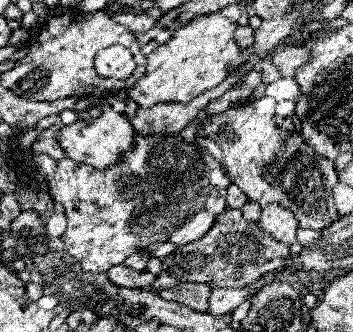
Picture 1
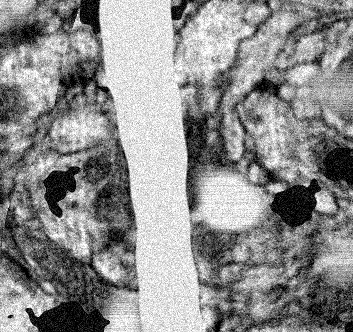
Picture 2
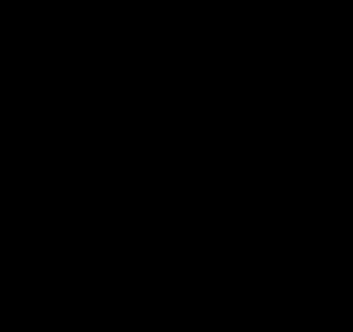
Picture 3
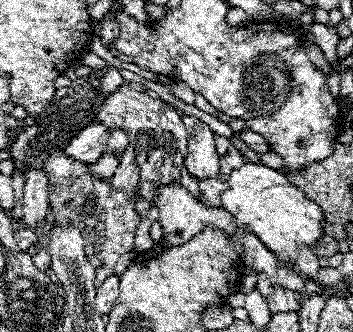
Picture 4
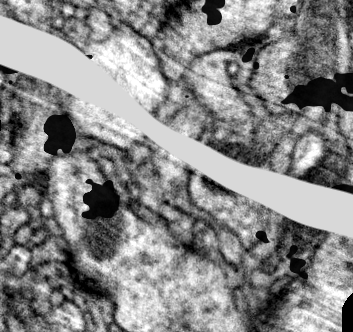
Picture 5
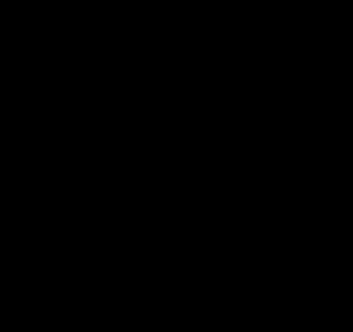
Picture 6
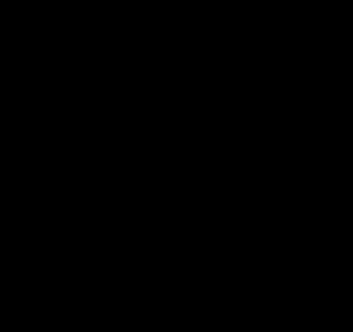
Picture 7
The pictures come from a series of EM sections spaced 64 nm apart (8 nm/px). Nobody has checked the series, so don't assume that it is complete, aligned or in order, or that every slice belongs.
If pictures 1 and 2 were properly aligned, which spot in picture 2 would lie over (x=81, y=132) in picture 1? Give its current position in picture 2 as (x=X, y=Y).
(x=60, y=123)

